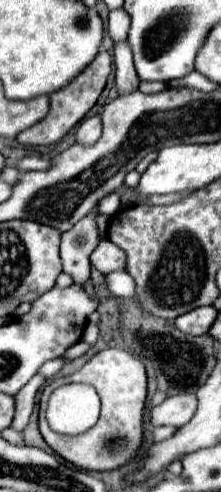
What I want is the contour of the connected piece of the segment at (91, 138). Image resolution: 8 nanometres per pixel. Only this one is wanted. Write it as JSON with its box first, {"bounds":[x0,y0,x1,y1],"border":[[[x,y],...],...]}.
{"bounds":[77,116,101,144],"border":[[[91,116],[91,118],[85,118],[81,122],[81,126],[77,128],[77,142],[81,144],[93,144],[101,138],[101,118],[99,116]]]}

